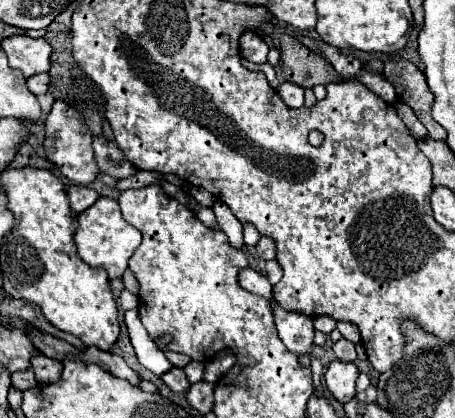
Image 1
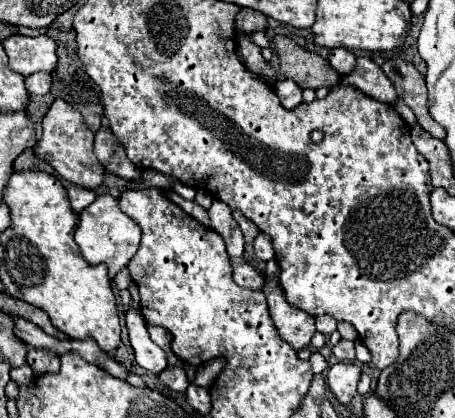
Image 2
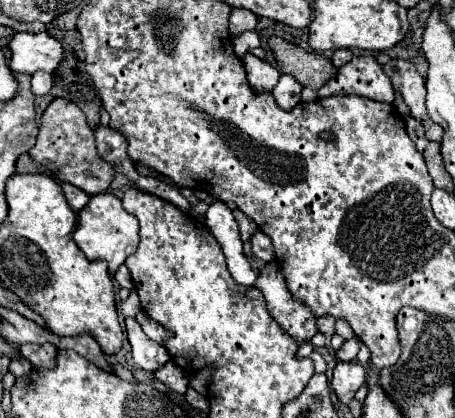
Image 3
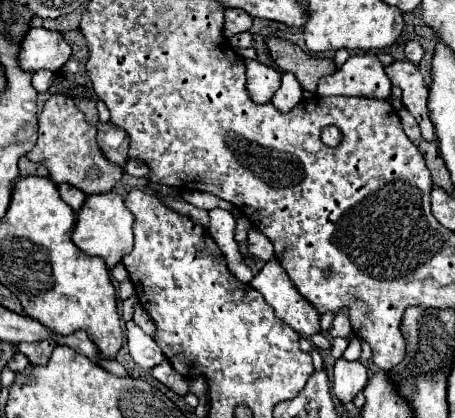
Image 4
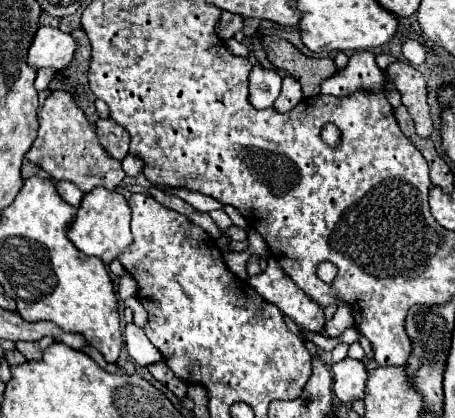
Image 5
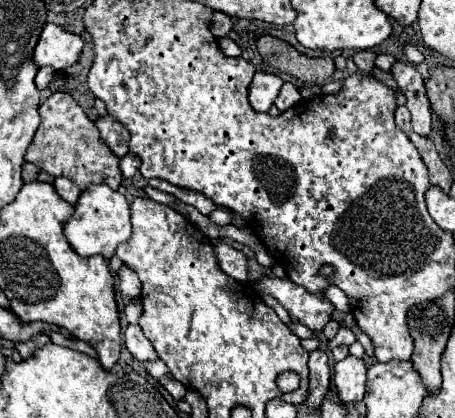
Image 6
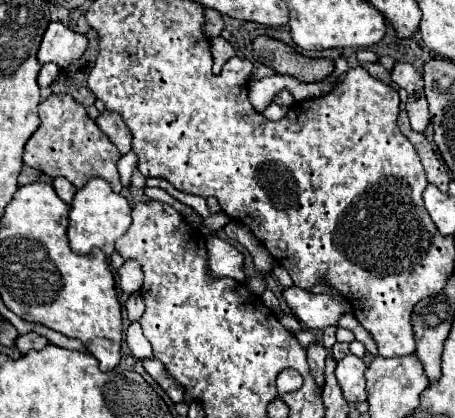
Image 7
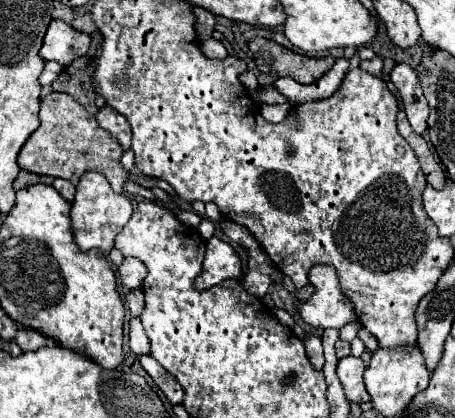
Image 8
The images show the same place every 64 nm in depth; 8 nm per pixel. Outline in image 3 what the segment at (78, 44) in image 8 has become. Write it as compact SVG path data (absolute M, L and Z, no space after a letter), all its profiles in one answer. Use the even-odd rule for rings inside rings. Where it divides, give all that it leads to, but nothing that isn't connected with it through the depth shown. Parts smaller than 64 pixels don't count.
M46 30L38 34L18 32L8 46L12 48L10 68L24 74L34 74L38 70L54 72L64 58L62 44Z

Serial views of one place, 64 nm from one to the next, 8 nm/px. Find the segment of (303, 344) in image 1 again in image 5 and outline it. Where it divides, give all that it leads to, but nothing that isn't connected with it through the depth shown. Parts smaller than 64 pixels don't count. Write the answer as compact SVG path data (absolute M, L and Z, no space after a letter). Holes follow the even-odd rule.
M270 258L268 266L262 274L248 278L248 284L264 296L264 300L272 302L286 316L290 316L302 330L320 332L326 324L324 308L316 304L304 290L300 290L290 276L280 268L280 264Z

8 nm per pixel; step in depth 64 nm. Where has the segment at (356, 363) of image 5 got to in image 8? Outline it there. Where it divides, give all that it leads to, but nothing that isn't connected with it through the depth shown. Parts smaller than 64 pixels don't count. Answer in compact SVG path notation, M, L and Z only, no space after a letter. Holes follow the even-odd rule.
M346 356L338 362L338 378L346 390L346 398L350 402L368 402L370 394L366 392L362 374L364 374L366 364L362 358L356 356Z

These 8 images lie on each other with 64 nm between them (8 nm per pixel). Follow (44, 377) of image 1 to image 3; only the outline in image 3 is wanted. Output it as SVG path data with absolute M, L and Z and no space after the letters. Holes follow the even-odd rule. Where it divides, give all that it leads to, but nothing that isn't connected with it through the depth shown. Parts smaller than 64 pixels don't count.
M22 344L20 354L30 360L34 368L52 368L56 358L56 346L54 344Z

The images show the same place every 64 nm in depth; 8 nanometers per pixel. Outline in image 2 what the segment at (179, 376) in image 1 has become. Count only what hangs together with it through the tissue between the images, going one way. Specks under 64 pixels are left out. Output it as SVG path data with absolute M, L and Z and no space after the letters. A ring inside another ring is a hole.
M168 366L166 370L162 370L158 374L158 378L164 386L168 386L170 390L176 390L176 392L186 392L186 388L190 384L184 366Z

